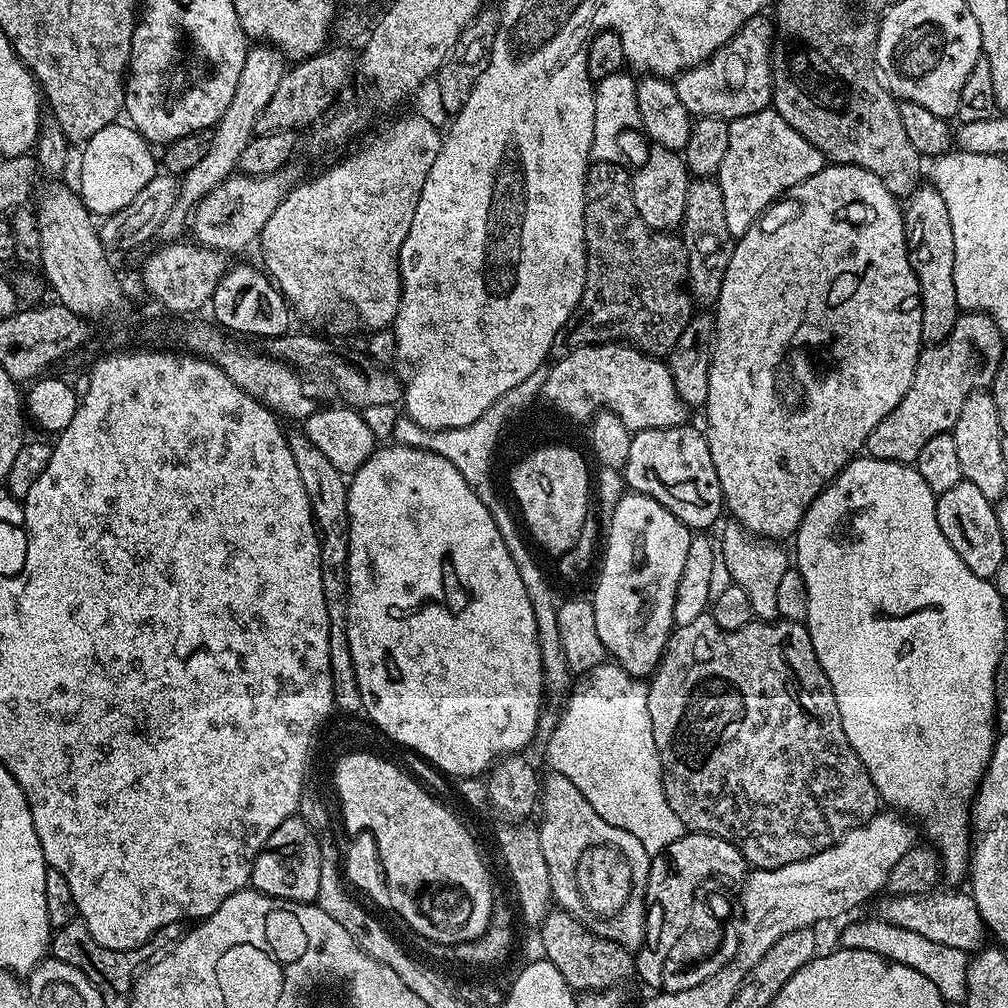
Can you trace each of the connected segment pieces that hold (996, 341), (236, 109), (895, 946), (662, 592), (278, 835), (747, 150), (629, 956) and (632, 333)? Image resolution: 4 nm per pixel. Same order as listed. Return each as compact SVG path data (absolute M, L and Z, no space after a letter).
M964 312L954 322L954 330L945 340L920 349L920 357L914 366L914 378L910 378L910 390L870 430L866 441L867 455L879 460L915 465L918 454L934 434L951 432L962 414L962 402L971 392L984 390L991 385L1000 360L1006 355L1005 333L985 312Z
M252 46L246 54L246 63L242 65L242 74L238 74L238 86L234 89L234 98L230 98L230 106L226 106L226 114L216 124L212 132L210 150L202 162L194 165L194 170L183 173L178 184L178 195L170 214L160 226L159 235L165 236L163 239L168 242L176 242L185 235L190 224L193 207L214 190L225 178L233 175L237 171L242 150L252 141L256 132L256 122L258 114L262 114L266 102L270 102L274 90L278 90L278 82L282 82L286 71L286 60L275 47L272 46Z
M879 918L856 920L841 930L838 944L839 947L850 950L870 950L870 954L878 954L890 962L902 962L902 966L910 966L910 970L918 970L918 974L930 978L930 982L938 986L946 1002L963 1001L968 993L966 974L969 953L958 950L954 946L942 946L942 942L930 942L930 938L922 938L922 934L914 934L914 930L902 930L902 926L894 926Z
M629 491L625 494L621 501L618 502L617 508L614 509L612 516L607 521L608 524L608 545L603 545L602 560L604 556L604 565L600 568L600 577L596 580L596 593L590 596L592 609L594 610L594 626L598 630L598 638L602 638L602 646L605 653L615 663L622 666L622 670L626 670L631 676L639 676L641 678L651 677L656 667L660 665L662 654L668 645L668 639L672 637L676 619L673 616L674 598L678 590L678 582L682 578L682 566L686 566L686 549L684 549L684 536L690 531L685 524L678 518L674 518L674 514L670 514L670 510L666 510L666 506L662 506L658 502L654 502L654 498L643 496L641 492Z
M294 815L286 818L286 822L282 822L282 826L274 830L274 834L270 834L266 846L254 862L250 884L257 892L267 896L310 904L318 894L318 874L321 871L317 833L299 815Z
M771 107L763 108L758 114L746 114L742 118L731 121L728 125L730 130L730 143L726 146L726 158L722 158L722 166L718 173L718 183L722 190L722 203L726 209L726 226L730 230L733 238L738 238L742 234L746 234L746 230L750 230L750 226L764 213L766 209L777 200L781 199L785 194L791 193L794 186L798 186L806 178L810 178L814 174L818 174L826 166L823 154L812 145L806 142L806 138L802 138L802 134L798 134L798 130L794 130L794 126L790 126L790 122L786 122L786 118L782 118Z
M553 910L538 925L540 944L544 947L543 959L558 966L558 974L566 978L568 987L577 993L602 992L606 988L623 985L623 980L636 976L636 962L633 953L618 942L610 942L594 933L583 919L563 910Z
M656 232L652 236L640 236L636 242L589 242L587 258L584 294L566 328L569 345L623 342L641 348L649 356L667 357L694 315L683 239L676 234Z

